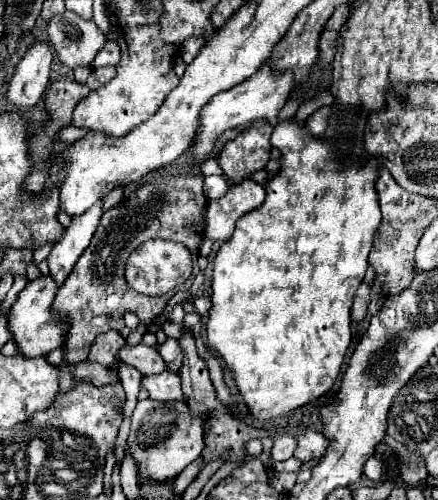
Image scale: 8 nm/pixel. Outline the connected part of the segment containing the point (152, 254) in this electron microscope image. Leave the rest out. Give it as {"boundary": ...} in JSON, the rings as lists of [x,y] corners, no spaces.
{"boundary":[[[147,240],[143,242],[127,260],[125,278],[127,284],[147,296],[163,296],[169,290],[181,286],[191,276],[191,258],[189,250],[183,244],[169,240]]]}

